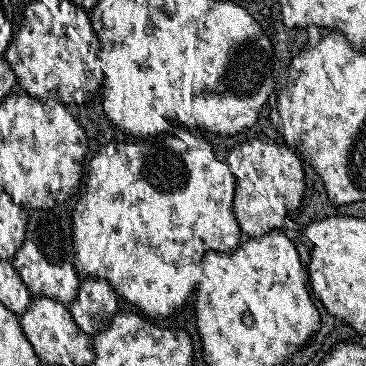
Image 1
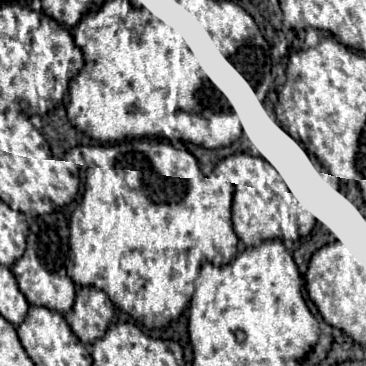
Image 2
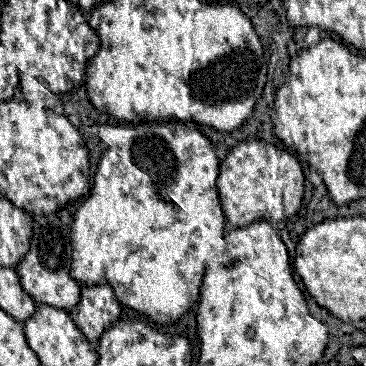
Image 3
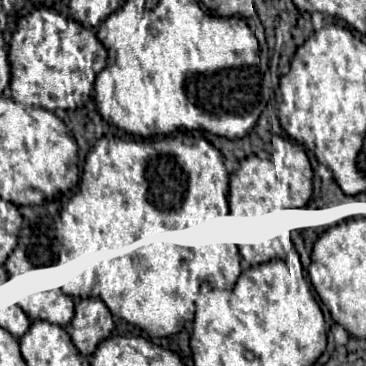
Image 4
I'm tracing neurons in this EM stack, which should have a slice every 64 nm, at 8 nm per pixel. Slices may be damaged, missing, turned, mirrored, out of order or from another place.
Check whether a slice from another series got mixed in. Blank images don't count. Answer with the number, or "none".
none

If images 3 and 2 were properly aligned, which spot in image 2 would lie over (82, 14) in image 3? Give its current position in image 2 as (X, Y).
(67, 32)

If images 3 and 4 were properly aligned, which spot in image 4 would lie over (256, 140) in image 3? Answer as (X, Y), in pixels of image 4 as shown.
(265, 154)

